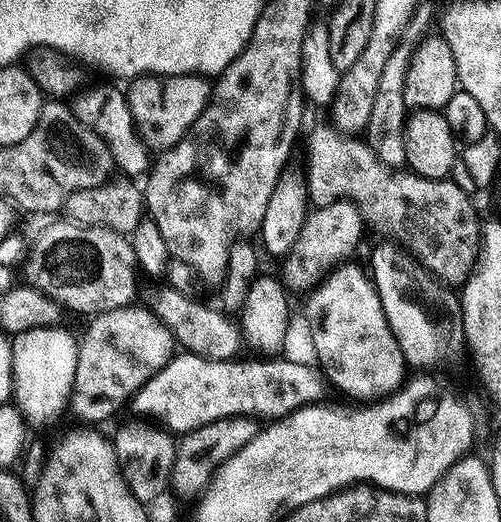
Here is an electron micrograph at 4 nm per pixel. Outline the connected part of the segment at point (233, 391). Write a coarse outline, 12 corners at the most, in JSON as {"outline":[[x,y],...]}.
{"outline":[[180,351],[132,398],[183,435],[321,400],[296,361]]}

